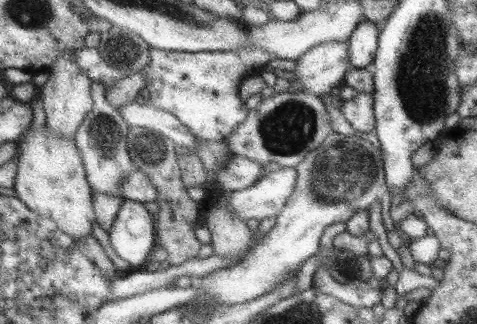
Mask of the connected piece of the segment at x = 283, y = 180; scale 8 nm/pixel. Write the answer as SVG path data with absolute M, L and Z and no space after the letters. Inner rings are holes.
M279 167L278 170L261 175L243 190L225 193L226 207L244 221L249 218L260 221L262 218L276 217L292 193L295 179L294 168Z

